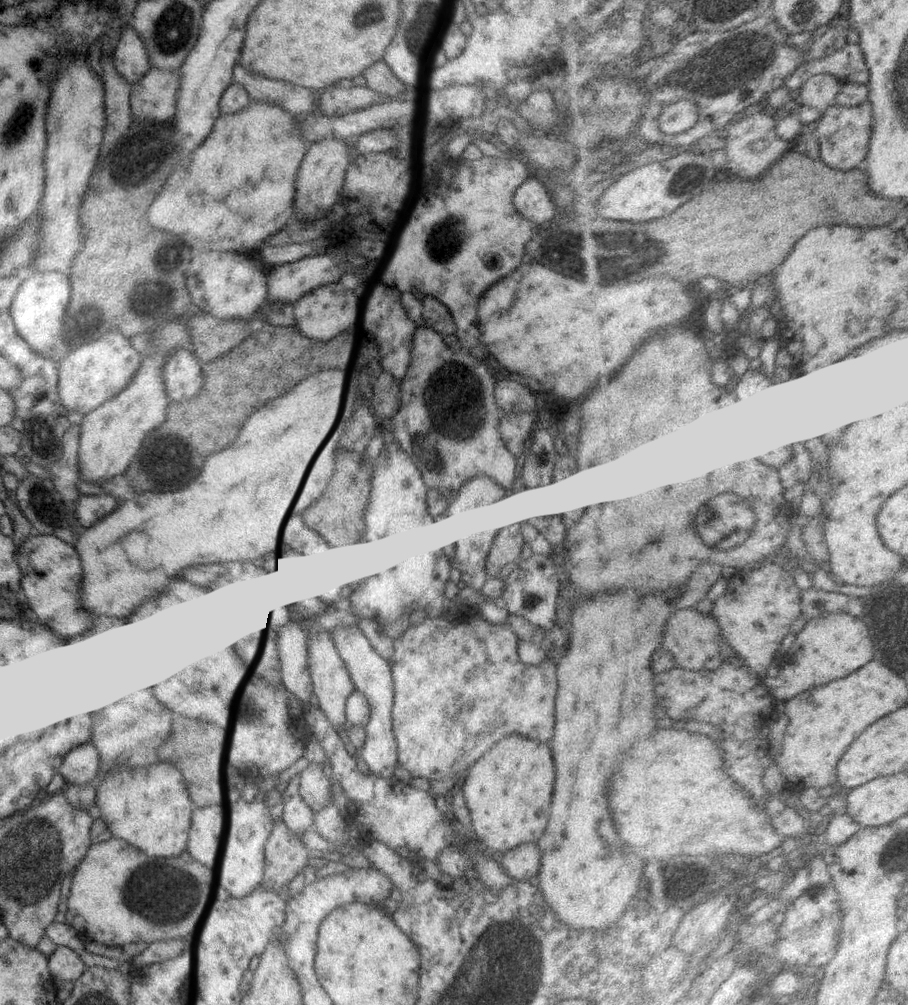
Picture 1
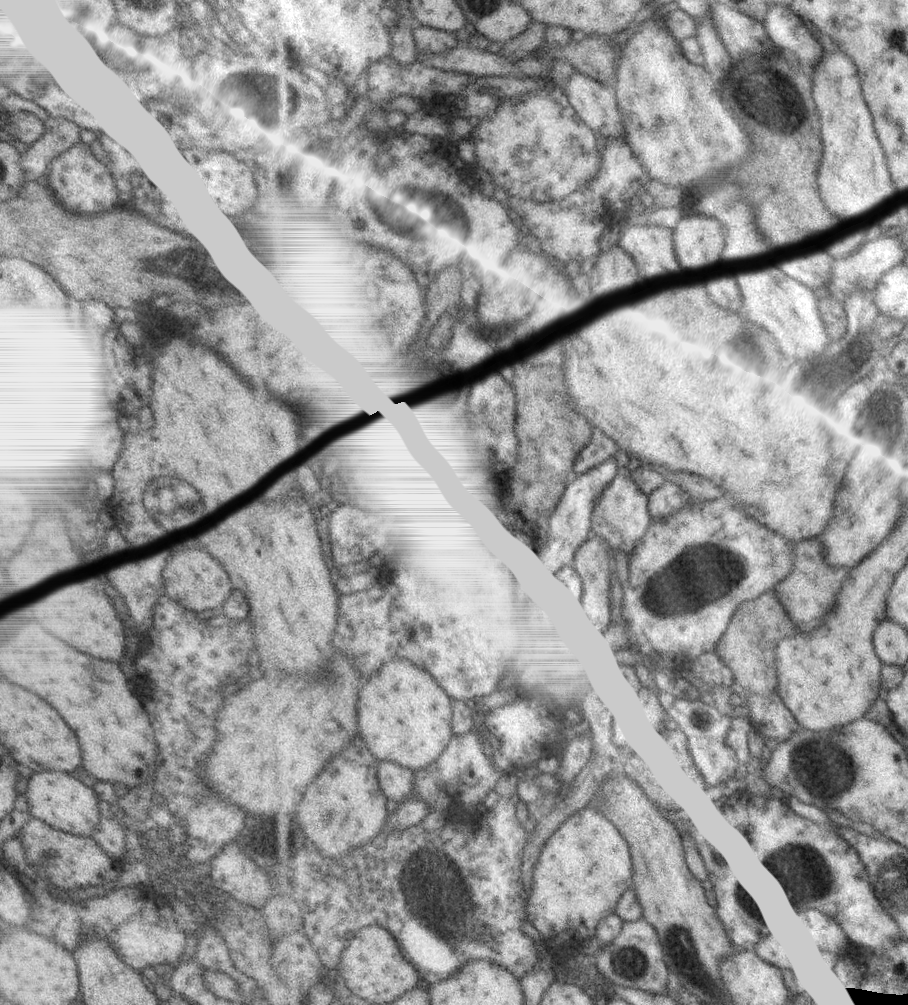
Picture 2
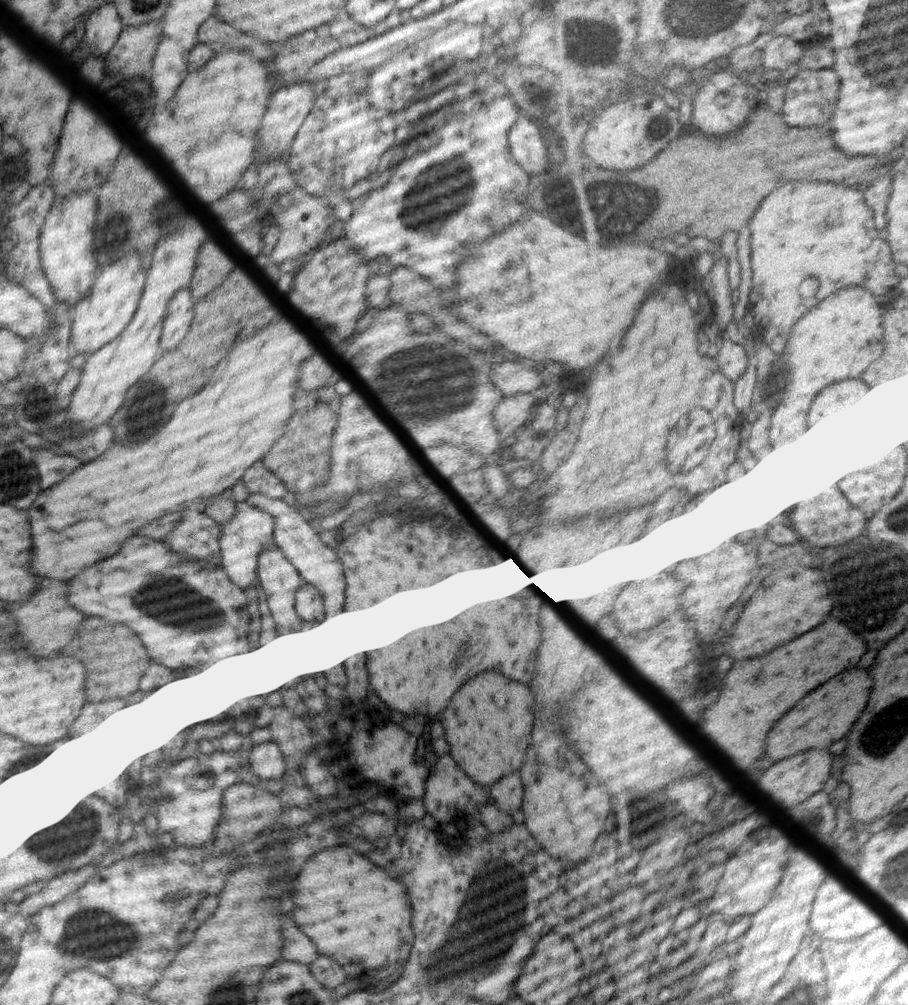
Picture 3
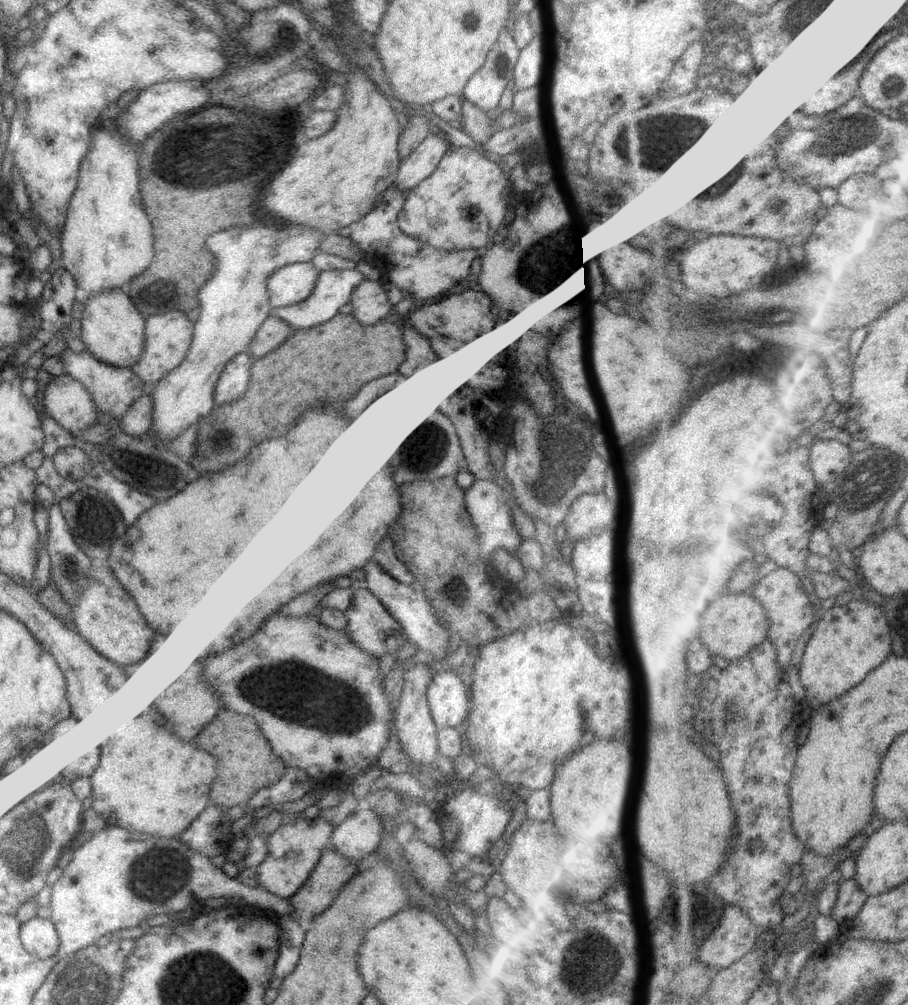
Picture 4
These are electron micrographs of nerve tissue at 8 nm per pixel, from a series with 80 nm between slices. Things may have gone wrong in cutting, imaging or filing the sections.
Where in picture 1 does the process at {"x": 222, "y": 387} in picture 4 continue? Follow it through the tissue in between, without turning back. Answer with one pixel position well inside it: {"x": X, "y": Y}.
{"x": 182, "y": 376}

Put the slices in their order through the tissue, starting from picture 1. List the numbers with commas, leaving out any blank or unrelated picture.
1, 3, 2, 4

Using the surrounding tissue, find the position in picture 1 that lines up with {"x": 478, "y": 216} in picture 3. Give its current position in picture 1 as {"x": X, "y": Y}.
{"x": 487, "y": 255}

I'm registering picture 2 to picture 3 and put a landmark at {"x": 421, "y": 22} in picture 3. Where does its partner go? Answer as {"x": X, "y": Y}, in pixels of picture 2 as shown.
{"x": 441, "y": 50}

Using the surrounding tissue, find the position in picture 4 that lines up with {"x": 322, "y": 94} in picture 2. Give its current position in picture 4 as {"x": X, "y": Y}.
{"x": 591, "y": 142}

